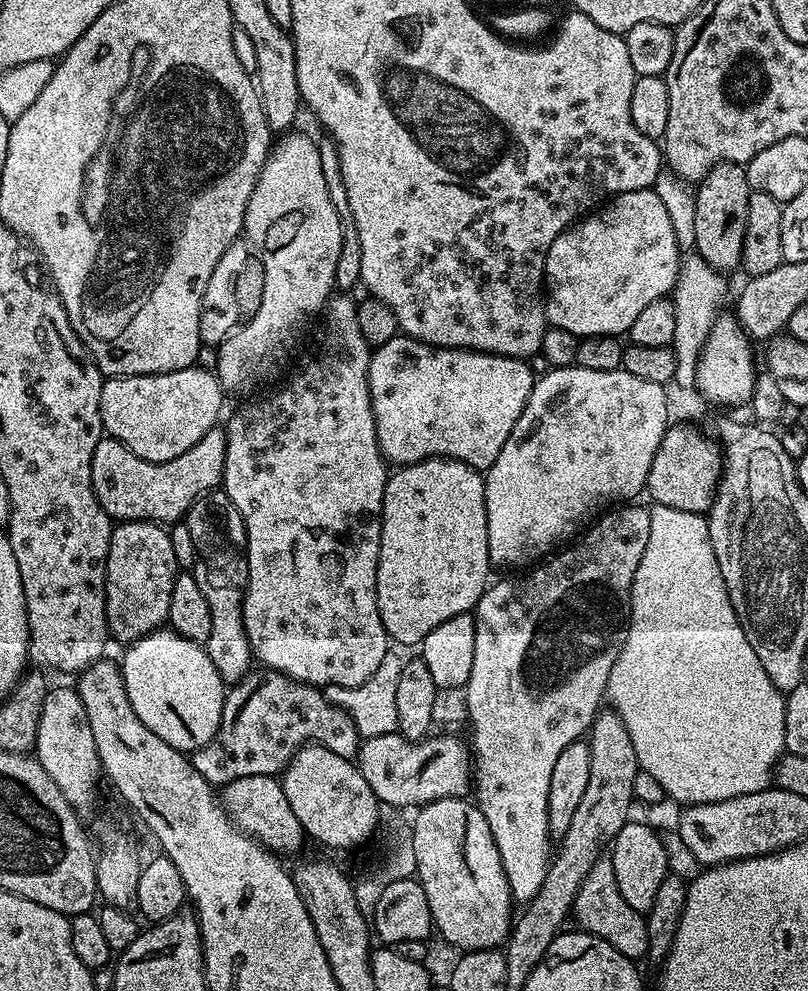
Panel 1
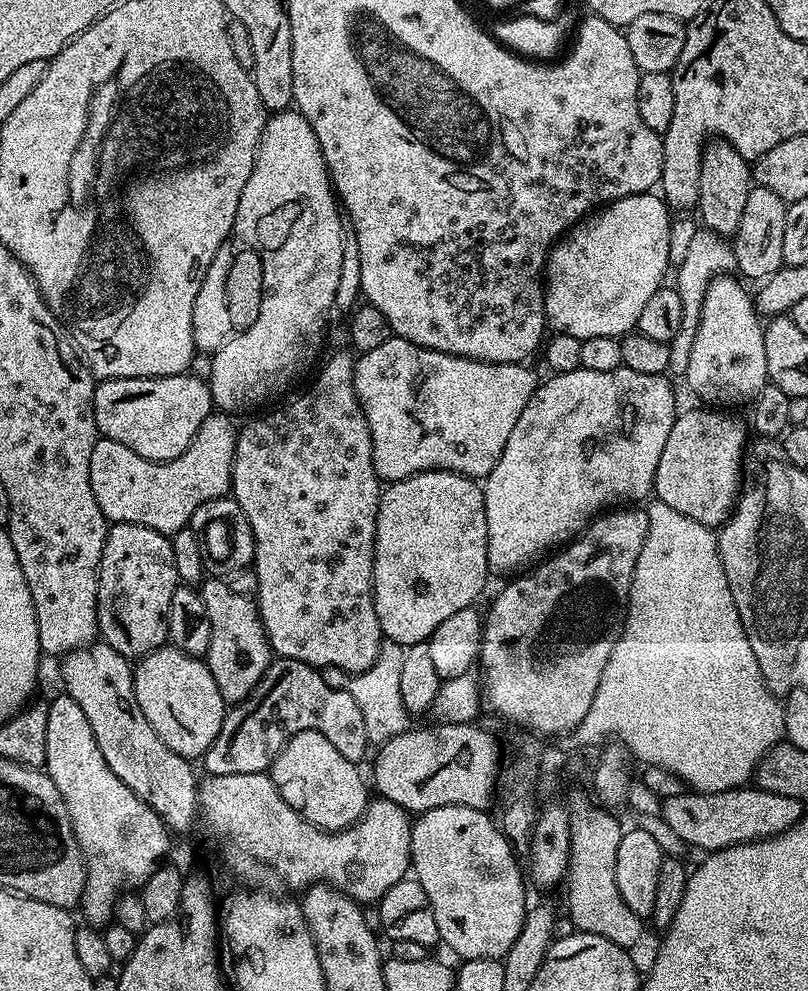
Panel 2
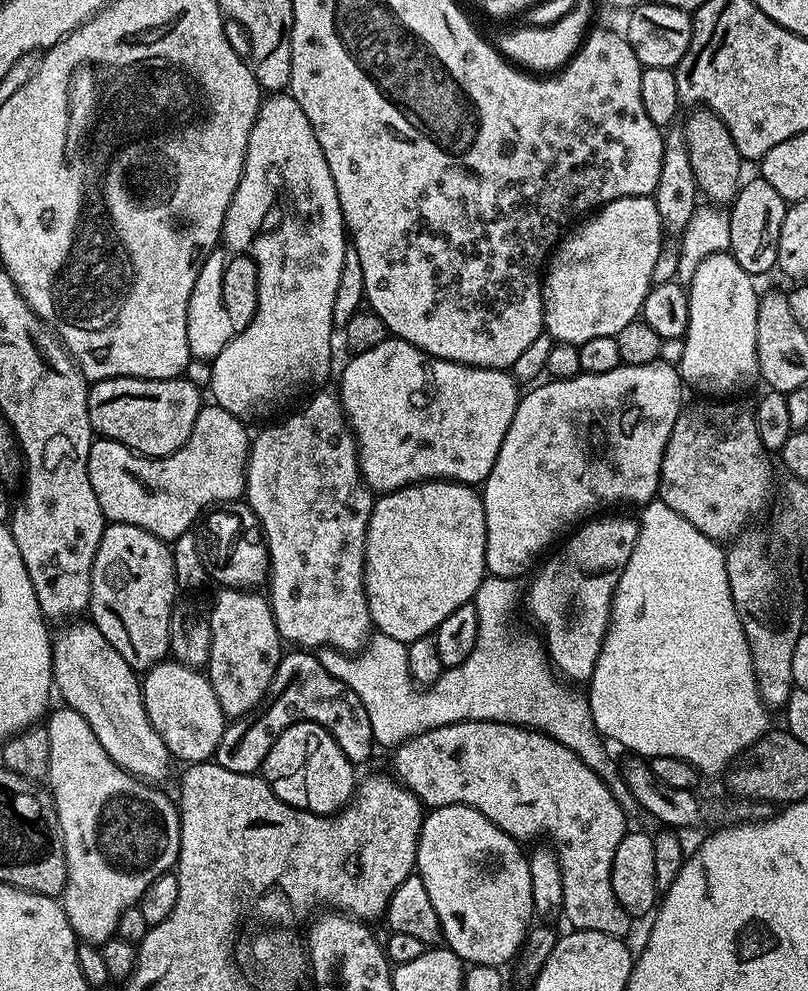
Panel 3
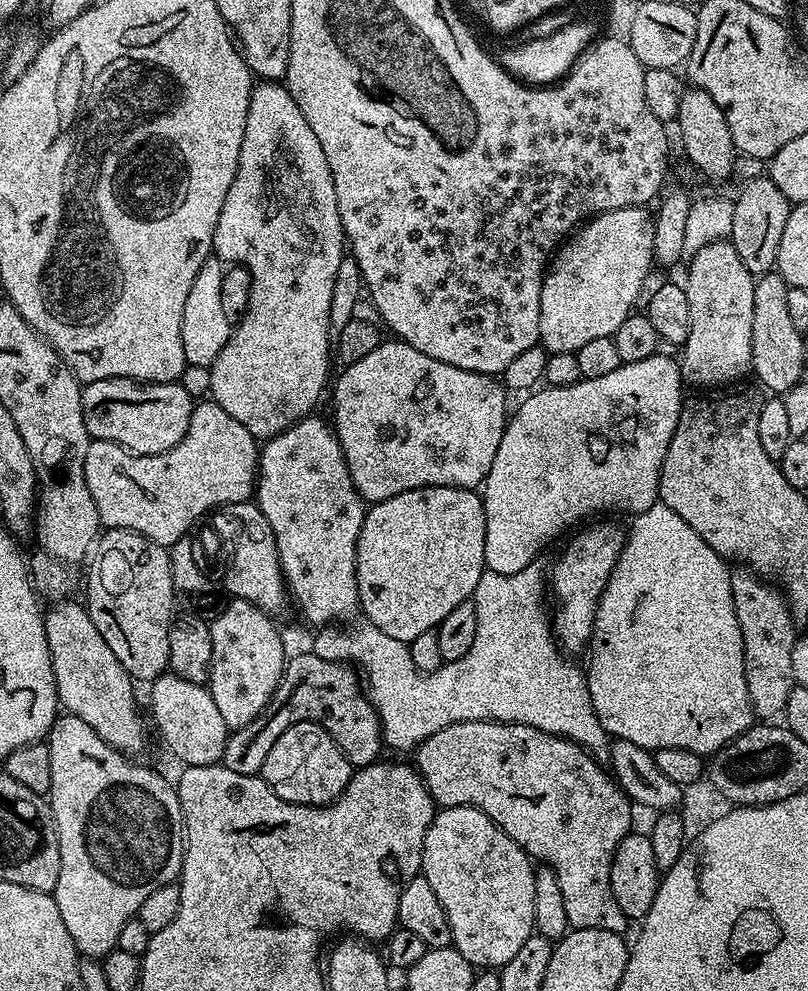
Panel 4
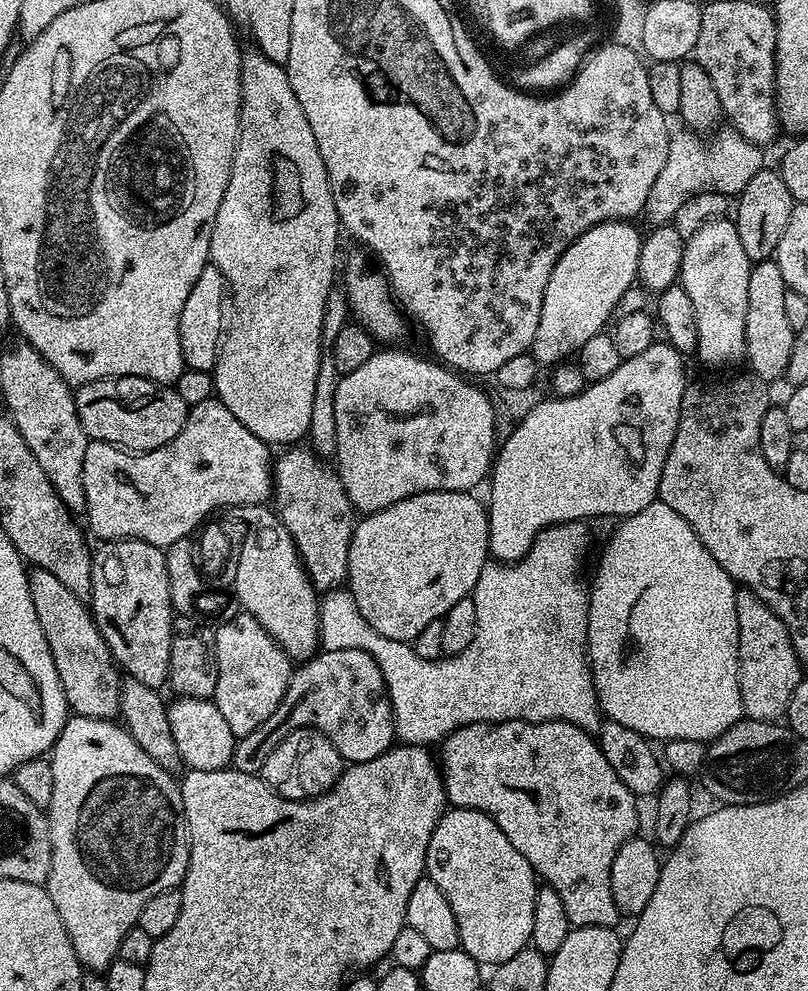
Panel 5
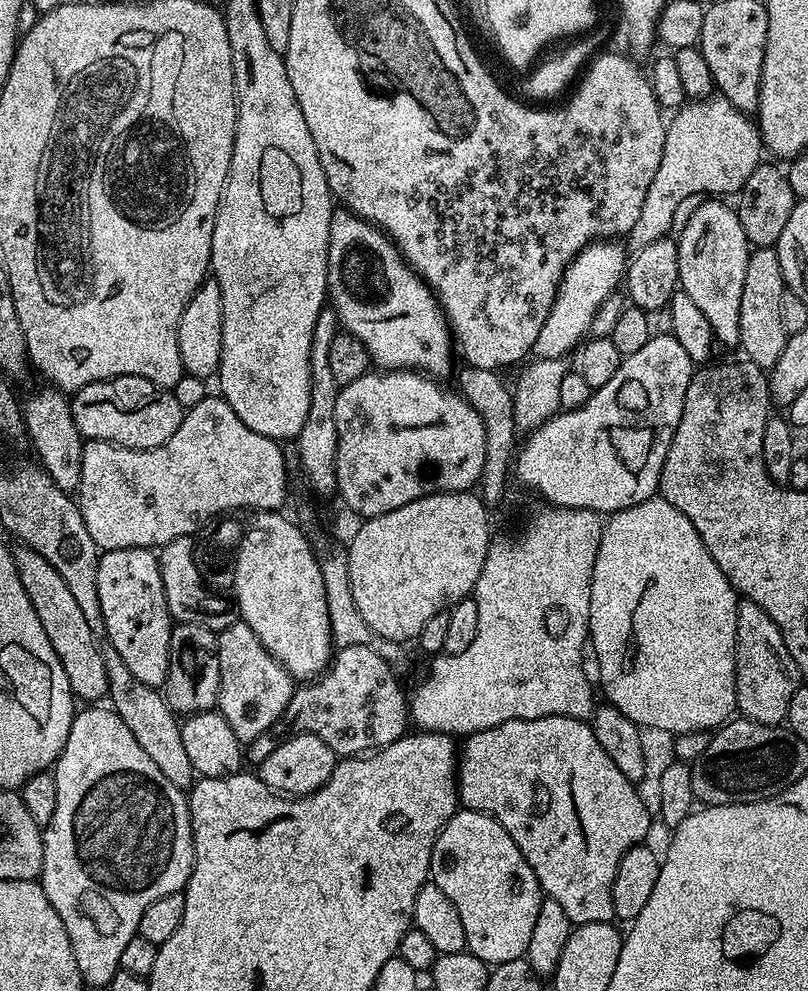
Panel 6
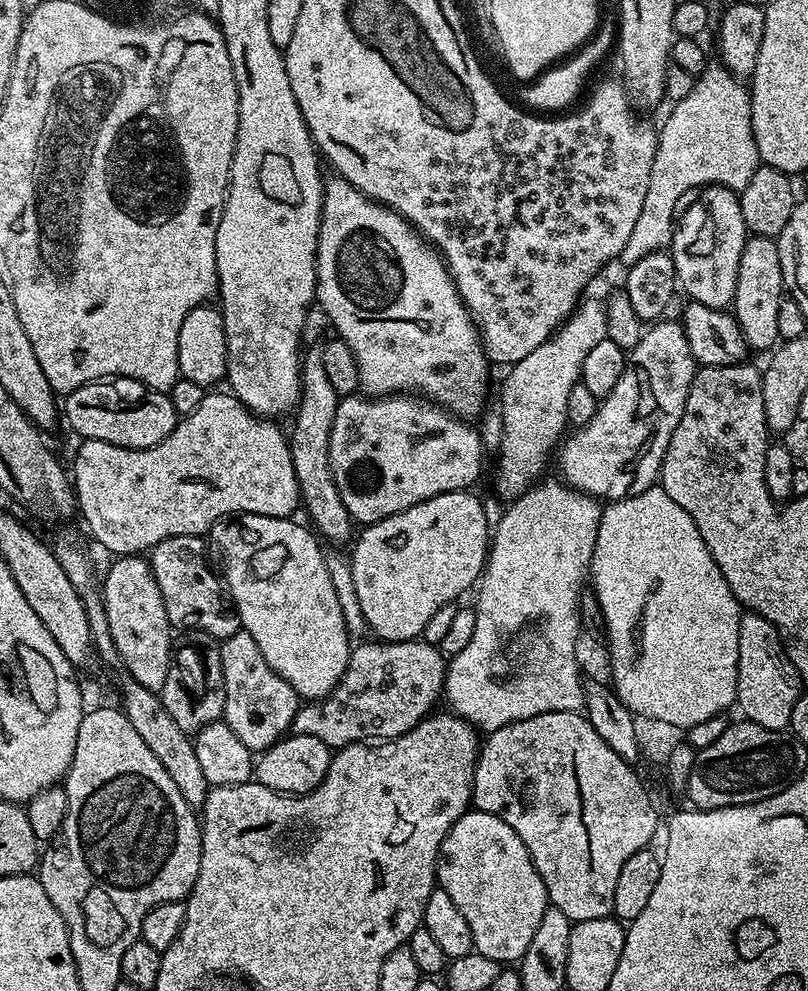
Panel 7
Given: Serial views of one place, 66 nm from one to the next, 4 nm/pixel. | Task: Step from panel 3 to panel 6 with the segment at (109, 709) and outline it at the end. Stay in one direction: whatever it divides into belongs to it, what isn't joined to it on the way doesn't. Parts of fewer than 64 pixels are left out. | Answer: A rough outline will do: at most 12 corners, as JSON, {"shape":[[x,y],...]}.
{"shape":[[42,554],[14,555],[73,697],[103,701],[106,666],[62,574]]}

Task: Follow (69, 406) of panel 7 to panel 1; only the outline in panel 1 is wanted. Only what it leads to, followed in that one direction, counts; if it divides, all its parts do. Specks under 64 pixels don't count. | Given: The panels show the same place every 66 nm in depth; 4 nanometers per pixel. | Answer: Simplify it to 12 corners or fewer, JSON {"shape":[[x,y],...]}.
{"shape":[[199,366],[114,376],[105,433],[170,462],[217,427],[226,393]]}

